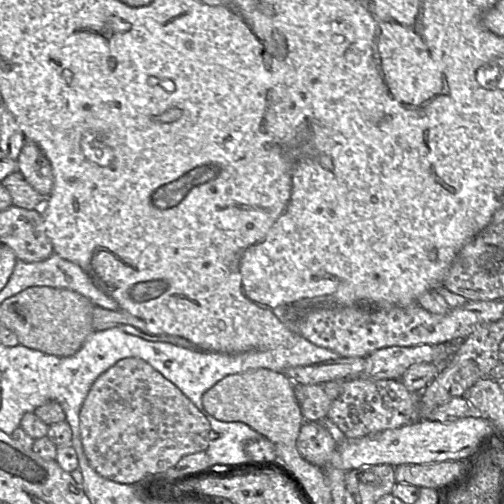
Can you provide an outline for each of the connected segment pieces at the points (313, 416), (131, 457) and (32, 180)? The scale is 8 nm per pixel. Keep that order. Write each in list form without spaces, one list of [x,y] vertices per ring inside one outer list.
[[[344,380],[319,384],[297,384],[295,395],[301,407],[304,422],[327,418],[332,402],[339,396]]]
[[[139,357],[119,360],[95,380],[82,404],[79,420],[81,442],[90,466],[102,477],[122,484],[137,484],[143,479],[154,479],[158,473],[164,473],[175,466],[183,456],[206,451],[212,438],[215,437],[215,432],[212,430],[209,420],[196,405],[175,384]]]
[[[25,139],[17,161],[18,171],[37,192],[47,197],[53,188],[54,176],[51,163],[42,149],[34,141]]]

